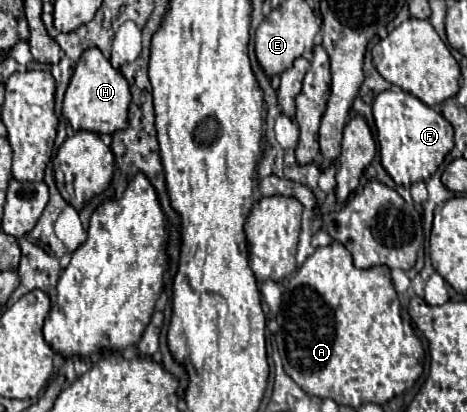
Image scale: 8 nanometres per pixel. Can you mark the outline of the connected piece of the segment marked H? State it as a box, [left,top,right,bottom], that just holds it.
[63,47,131,135]

